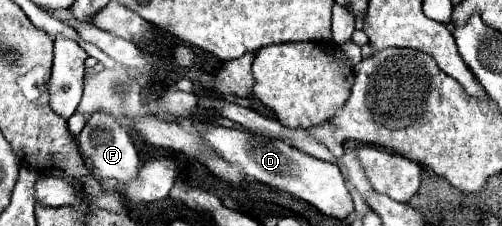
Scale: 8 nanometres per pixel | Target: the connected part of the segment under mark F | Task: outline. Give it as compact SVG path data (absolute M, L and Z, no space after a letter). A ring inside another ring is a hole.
M106 110L94 112L86 120L86 126L82 128L80 138L78 138L78 146L80 146L82 156L92 162L94 174L98 174L102 178L116 178L120 184L124 184L130 178L134 178L138 172L140 162L138 162L138 152L136 152L132 138L128 136L126 130L122 130L122 126L116 122L116 118L112 114L108 114Z

